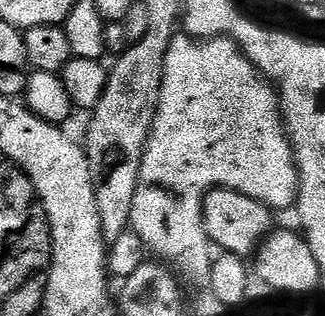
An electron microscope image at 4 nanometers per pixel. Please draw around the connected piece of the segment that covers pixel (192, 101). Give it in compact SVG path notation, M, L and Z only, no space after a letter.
M178 32L164 60L158 110L143 152L129 229L144 240L147 251L155 259L177 268L183 275L186 273L194 282L205 283L210 277L211 259L190 255L190 225L201 223L206 193L219 188L252 196L274 212L289 206L291 209L298 197L294 150L286 135L286 123L282 121L277 89L258 73L241 48L228 38L195 40L185 32Z

